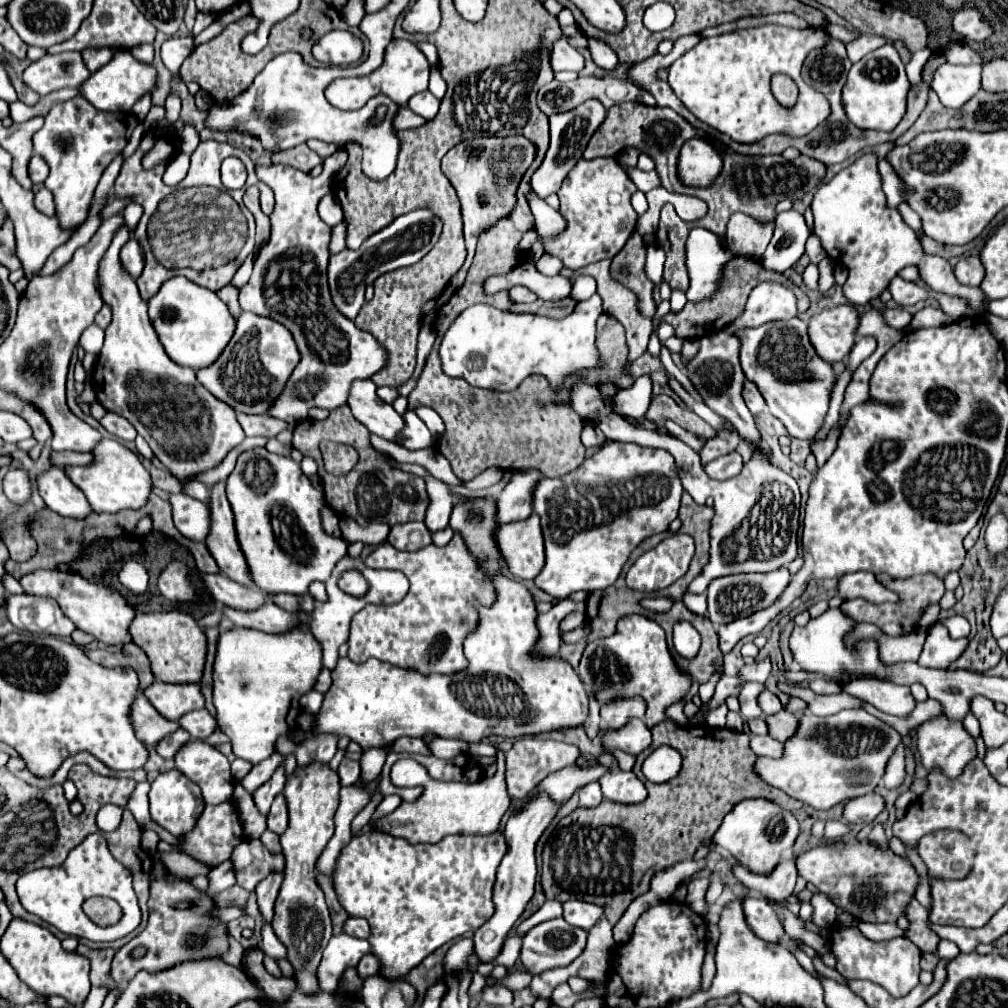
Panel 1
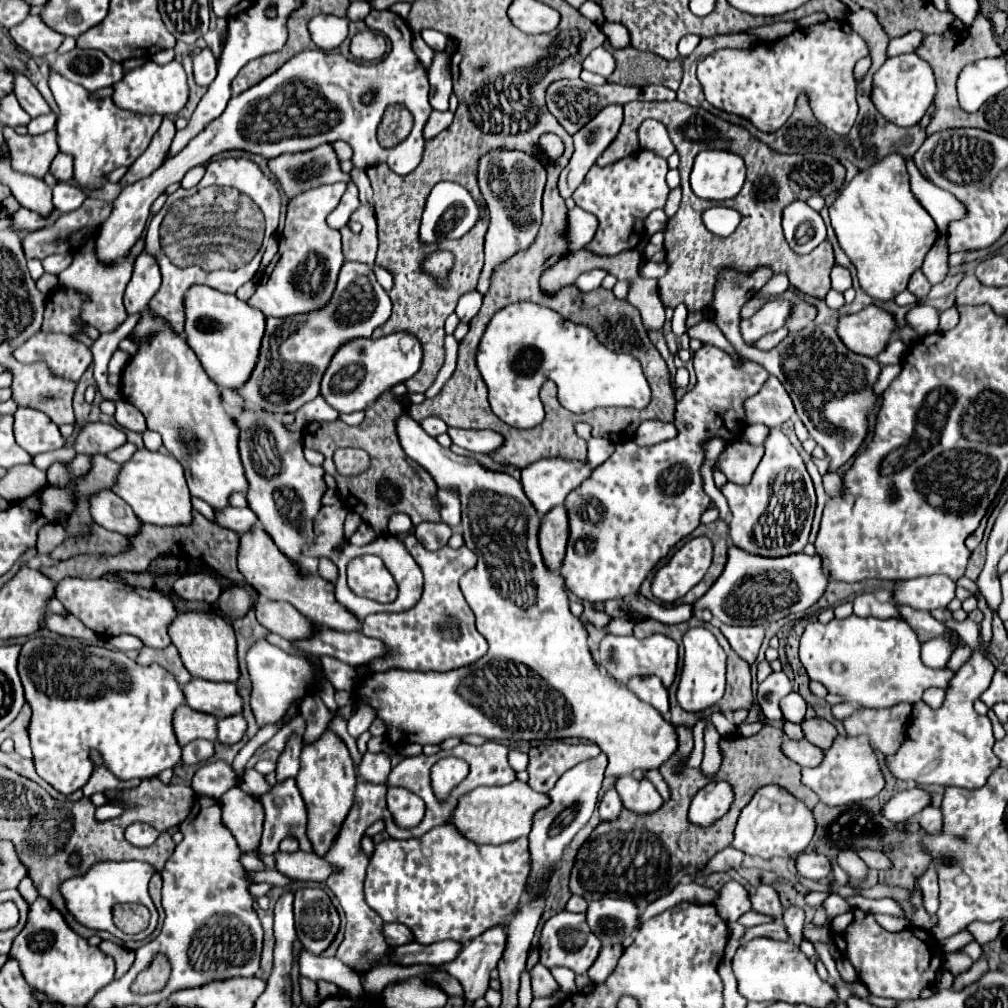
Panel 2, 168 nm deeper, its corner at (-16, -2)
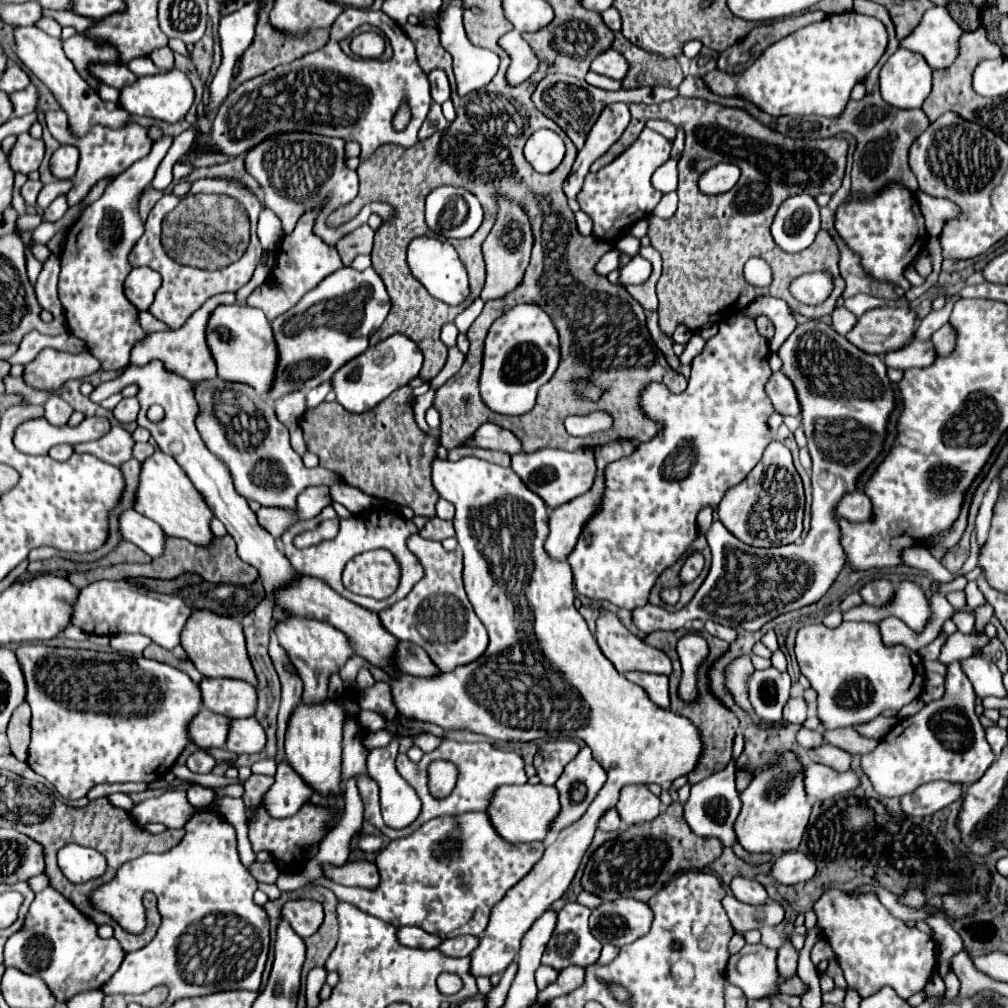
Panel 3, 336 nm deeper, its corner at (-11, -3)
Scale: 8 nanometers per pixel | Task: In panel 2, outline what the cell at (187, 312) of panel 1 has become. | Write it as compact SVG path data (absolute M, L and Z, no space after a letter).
M198 284L184 296L184 316L184 338L204 366L204 372L220 388L236 388L244 384L244 378L252 372L252 362L256 362L260 338L264 336L264 314L252 310L234 294L224 294Z

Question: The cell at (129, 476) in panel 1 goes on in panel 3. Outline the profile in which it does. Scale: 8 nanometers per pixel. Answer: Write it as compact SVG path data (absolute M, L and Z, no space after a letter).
M155 451L149 459L143 461L135 509L141 515L159 523L171 537L187 539L199 547L209 547L213 541L213 531L211 531L213 511L205 503L203 495L195 489L187 473L179 467L179 463L163 451Z

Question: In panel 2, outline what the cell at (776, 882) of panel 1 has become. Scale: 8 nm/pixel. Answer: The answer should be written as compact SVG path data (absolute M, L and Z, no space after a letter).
M786 906L784 908L784 926L790 934L790 940L794 944L802 942L802 928L804 928L804 910L796 906Z

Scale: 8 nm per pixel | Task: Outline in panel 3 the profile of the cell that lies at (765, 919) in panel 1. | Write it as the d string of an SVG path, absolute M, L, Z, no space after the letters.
M737 875L737 877L733 877L733 881L731 881L729 887L731 887L733 895L735 895L739 901L743 901L743 903L763 905L763 903L767 901L767 891L765 891L765 887L763 887L759 881L755 881L755 879L747 879L747 877Z

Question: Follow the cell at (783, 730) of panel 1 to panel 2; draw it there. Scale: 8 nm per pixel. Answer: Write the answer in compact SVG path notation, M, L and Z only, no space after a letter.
M818 716L802 720L800 726L802 726L802 732L804 732L804 738L806 738L808 742L812 742L814 746L820 746L822 750L826 750L826 748L832 744L834 736L838 734L836 728L834 728L828 720L818 718Z

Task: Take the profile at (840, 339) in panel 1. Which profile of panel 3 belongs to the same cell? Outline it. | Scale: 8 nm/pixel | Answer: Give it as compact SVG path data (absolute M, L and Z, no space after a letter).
M881 307L859 317L847 339L873 355L897 351L915 337L917 313L911 307Z

